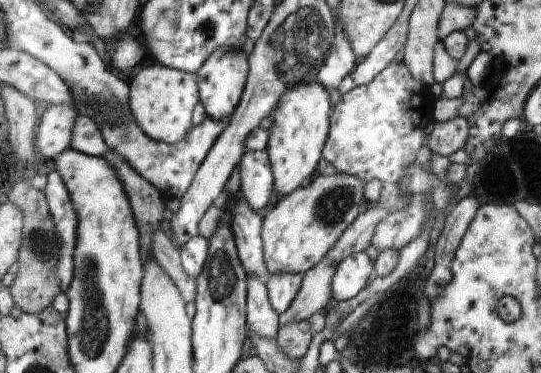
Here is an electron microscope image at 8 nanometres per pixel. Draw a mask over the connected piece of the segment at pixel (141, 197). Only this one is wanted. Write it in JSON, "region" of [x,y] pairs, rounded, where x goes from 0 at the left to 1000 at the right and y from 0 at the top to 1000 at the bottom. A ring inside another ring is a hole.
{"region":[[[201,402],[192,421],[207,437],[218,461],[222,488],[227,491],[240,552],[246,558],[248,584],[253,590],[255,619],[261,625],[261,686],[264,705],[277,694],[279,633],[296,614],[307,550],[298,539],[294,515],[281,491],[270,488],[229,429]]]}

